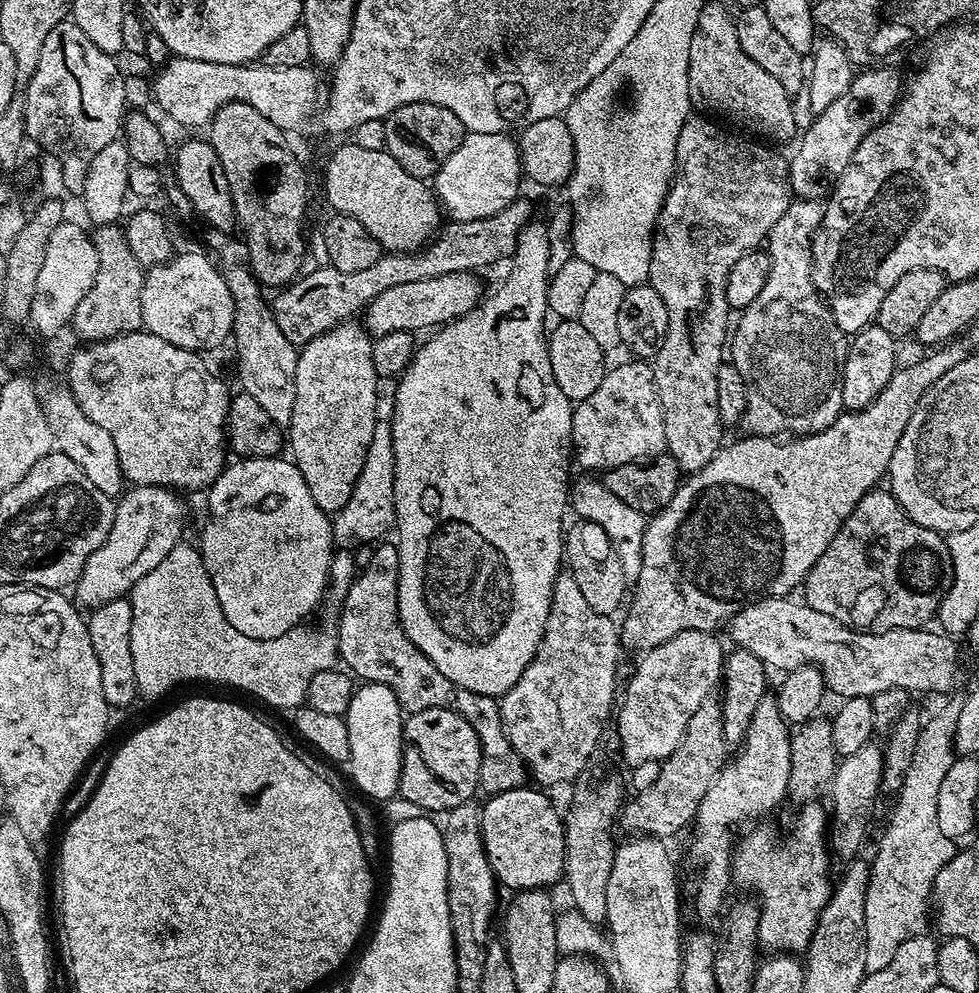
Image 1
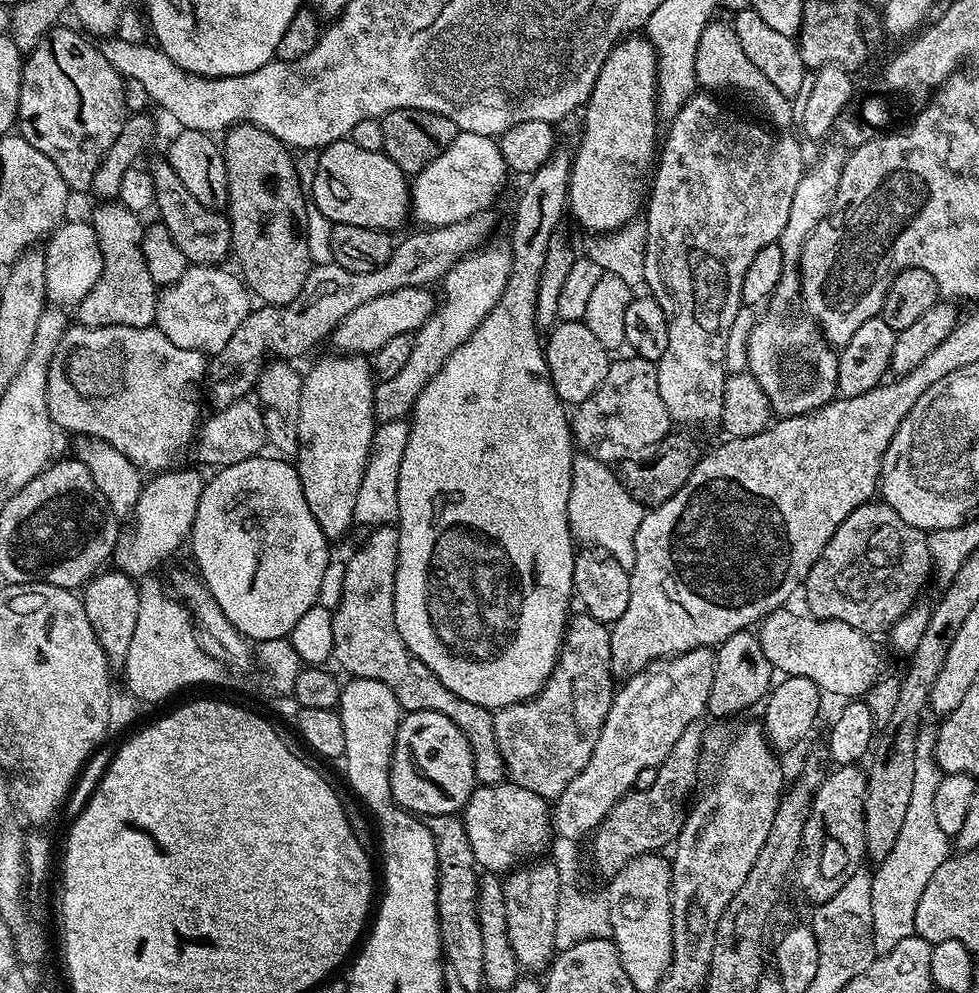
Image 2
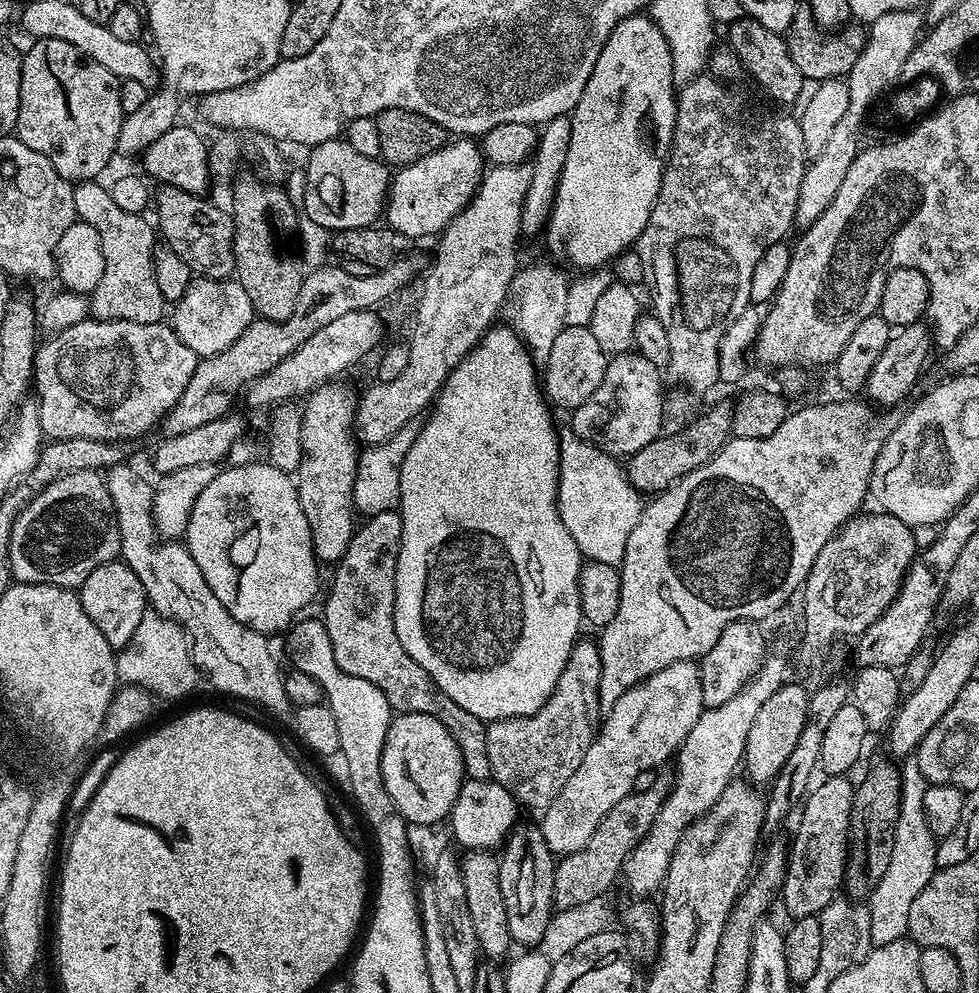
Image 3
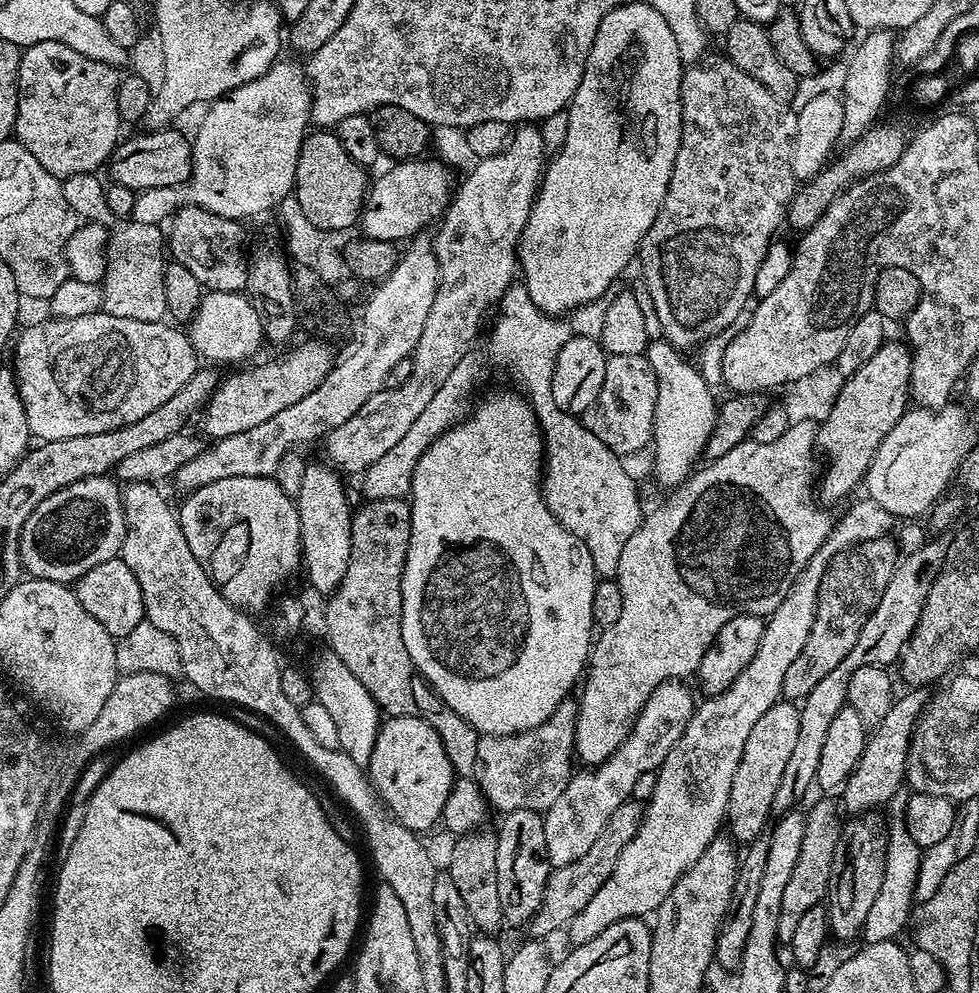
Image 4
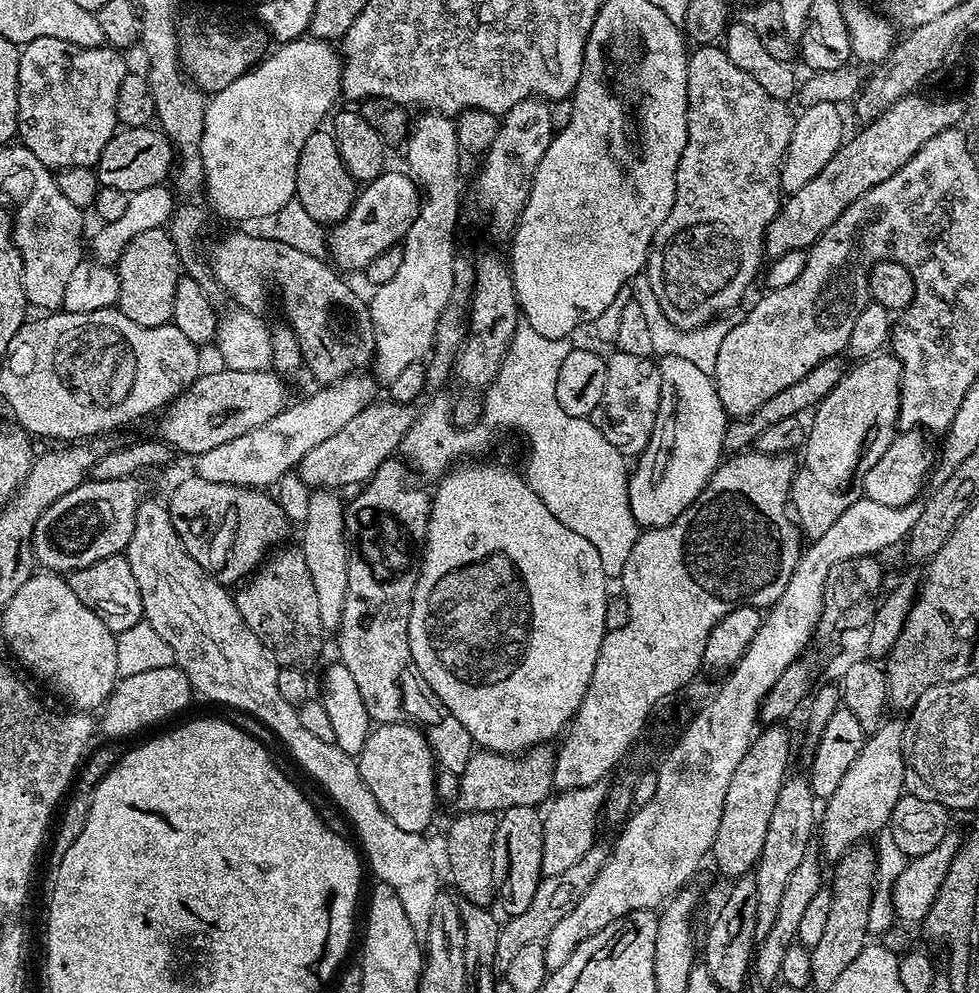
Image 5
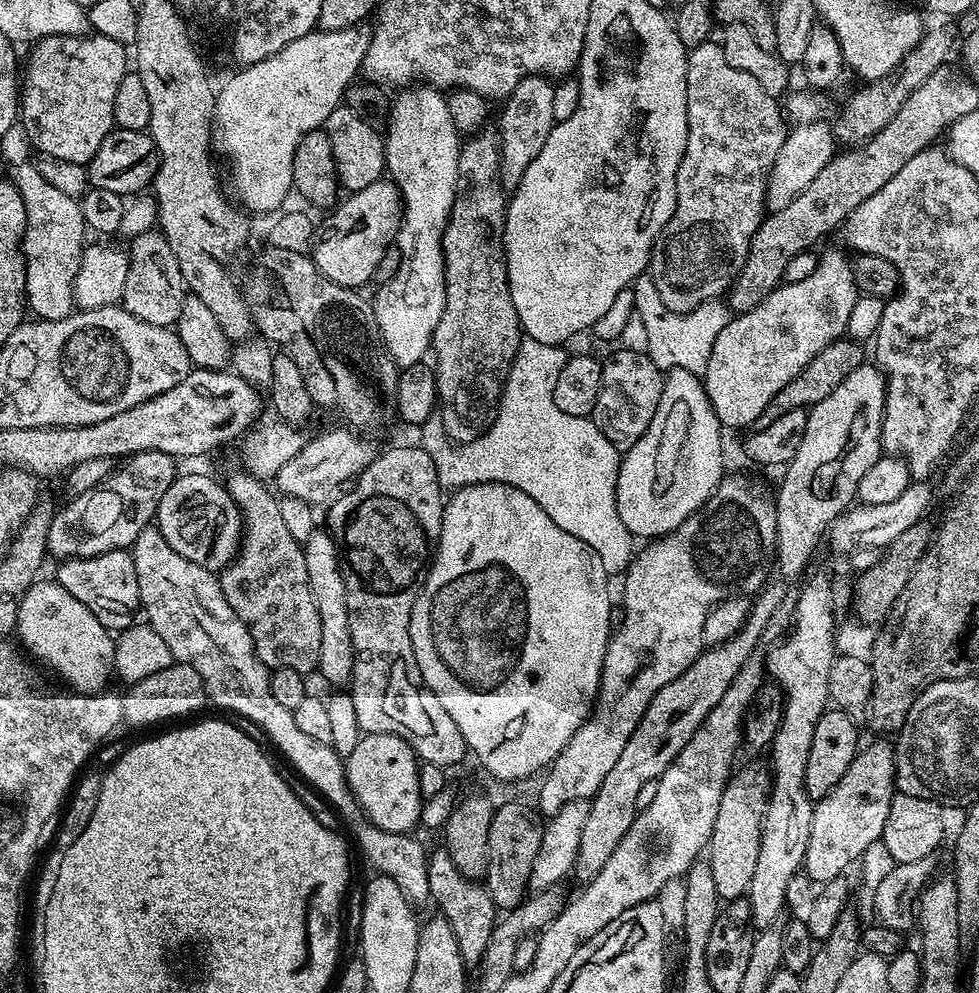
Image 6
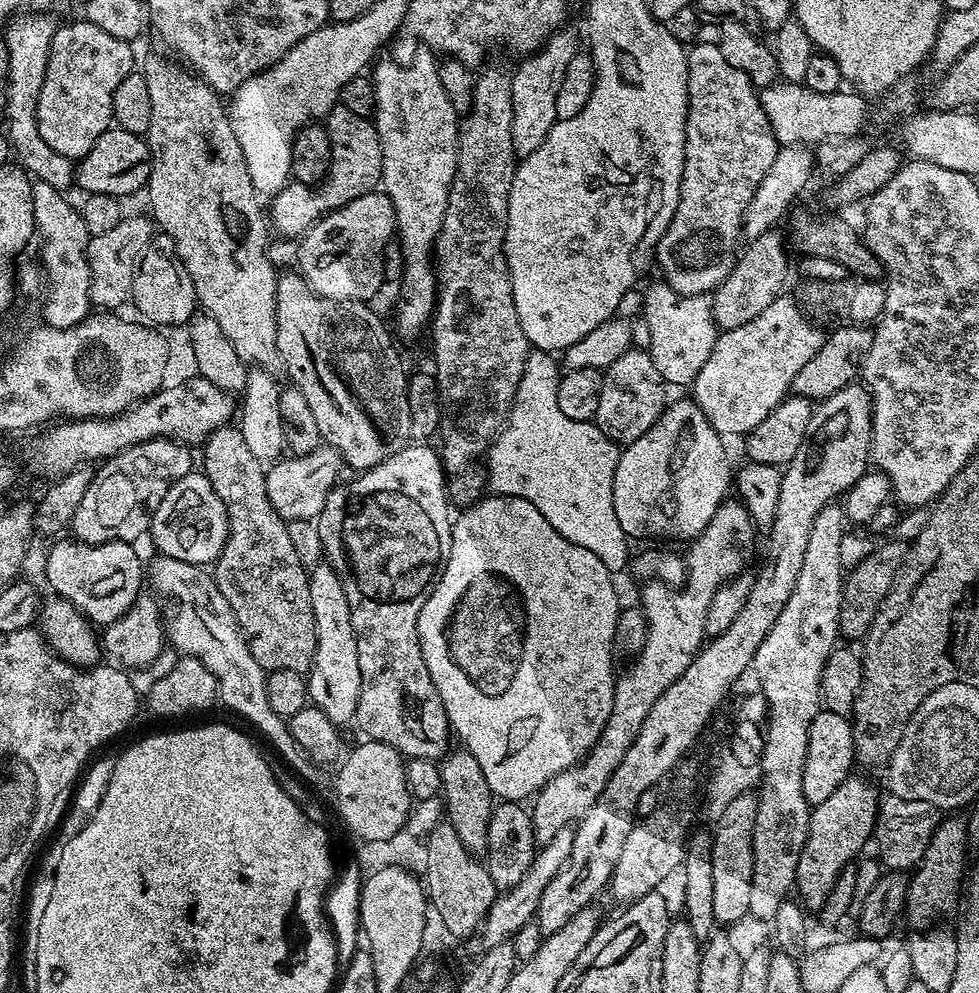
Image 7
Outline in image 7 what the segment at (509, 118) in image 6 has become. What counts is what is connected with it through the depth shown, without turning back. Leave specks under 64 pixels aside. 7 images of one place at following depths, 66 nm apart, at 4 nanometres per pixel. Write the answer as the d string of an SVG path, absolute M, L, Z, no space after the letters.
M557 30L536 49L535 52L525 55L524 60L517 66L512 77L512 125L510 138L514 142L517 157L530 155L550 134L556 125L554 114L554 98L558 98L558 86L562 82L562 74L566 74L566 65L578 50L576 36L569 30Z

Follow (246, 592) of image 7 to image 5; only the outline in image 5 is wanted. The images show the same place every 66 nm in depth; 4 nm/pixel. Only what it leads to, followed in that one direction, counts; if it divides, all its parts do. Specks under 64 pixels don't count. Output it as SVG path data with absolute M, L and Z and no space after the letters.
M279 549L271 553L259 565L249 579L250 583L241 585L233 595L233 600L242 614L243 621L254 630L255 636L269 652L272 659L281 667L302 668L310 670L319 658L324 640L324 627L319 613L318 597L315 595L314 582L311 581L310 570L307 569L303 551Z

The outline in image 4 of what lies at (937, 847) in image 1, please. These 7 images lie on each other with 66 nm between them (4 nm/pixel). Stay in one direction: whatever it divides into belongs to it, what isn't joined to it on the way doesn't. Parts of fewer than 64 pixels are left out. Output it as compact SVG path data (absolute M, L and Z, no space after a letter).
M903 815L891 817L888 829L888 853L886 854L886 874L882 878L882 890L874 898L870 914L866 914L862 940L864 944L895 940L896 936L909 927L914 901L916 900L916 879L919 876L922 849L910 838L910 830L904 824Z

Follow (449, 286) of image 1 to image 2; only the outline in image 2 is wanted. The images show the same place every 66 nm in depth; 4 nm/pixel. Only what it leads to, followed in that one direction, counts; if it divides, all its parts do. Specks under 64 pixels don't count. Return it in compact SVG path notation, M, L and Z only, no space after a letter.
M427 287L403 288L390 294L382 294L378 298L370 298L362 306L350 310L340 325L332 331L331 343L337 344L337 349L347 350L352 354L371 354L377 352L390 338L398 338L398 334L415 334L417 330L432 317L438 300L432 297Z

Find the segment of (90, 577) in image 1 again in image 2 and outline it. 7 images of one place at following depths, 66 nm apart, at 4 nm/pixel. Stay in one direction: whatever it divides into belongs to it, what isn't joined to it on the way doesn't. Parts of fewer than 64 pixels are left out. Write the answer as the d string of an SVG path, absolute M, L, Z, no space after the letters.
M169 470L151 477L152 480L143 485L140 496L130 512L132 533L121 535L116 542L114 564L119 571L133 578L144 578L163 560L168 560L192 535L194 514L198 510L198 498L206 483L205 477L196 472L180 472Z

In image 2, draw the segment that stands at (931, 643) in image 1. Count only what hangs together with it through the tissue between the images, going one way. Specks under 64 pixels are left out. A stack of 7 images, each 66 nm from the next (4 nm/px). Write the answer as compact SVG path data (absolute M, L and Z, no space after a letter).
M777 610L769 612L758 624L758 637L762 654L766 654L773 669L784 676L805 676L815 682L821 693L832 696L844 696L843 698L860 698L868 693L874 681L882 675L884 660L876 649L876 644L871 635L860 629L850 626L846 622L837 620L817 620L811 614L795 616L789 610Z

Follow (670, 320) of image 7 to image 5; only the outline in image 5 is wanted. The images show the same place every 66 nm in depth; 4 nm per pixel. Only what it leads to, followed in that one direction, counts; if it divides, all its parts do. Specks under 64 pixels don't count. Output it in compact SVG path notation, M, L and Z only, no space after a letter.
M646 272L640 273L632 279L630 282L631 292L632 300L638 304L643 315L645 315L653 353L659 357L676 354L680 358L687 358L694 366L697 366L698 370L705 371L707 376L713 377L716 373L719 347L722 346L726 335L743 321L747 309L740 305L724 312L721 317L715 318L702 327L685 329L674 326L666 318L666 314L662 313L662 308L658 303L658 298L655 297L654 290L651 289L650 278Z

